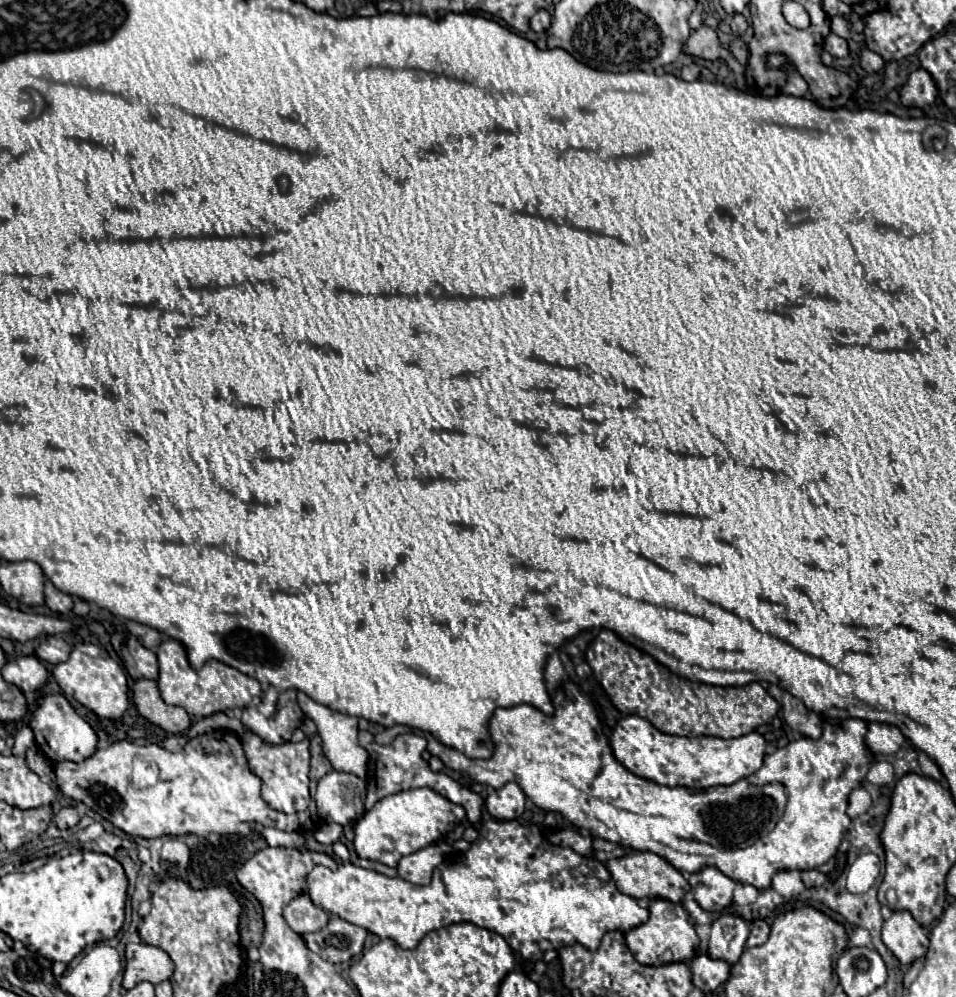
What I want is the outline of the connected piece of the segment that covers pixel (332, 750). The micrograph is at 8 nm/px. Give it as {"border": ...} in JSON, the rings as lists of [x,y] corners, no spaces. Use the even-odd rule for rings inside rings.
{"border":[[[299,693],[297,699],[299,699],[299,707],[303,709],[303,713],[317,725],[317,731],[319,731],[319,735],[323,739],[325,757],[331,761],[333,769],[335,771],[353,773],[353,775],[357,775],[357,777],[363,779],[365,773],[367,773],[367,759],[369,759],[369,755],[367,755],[367,751],[357,741],[357,717],[331,711],[329,707],[311,701],[305,693]]]}

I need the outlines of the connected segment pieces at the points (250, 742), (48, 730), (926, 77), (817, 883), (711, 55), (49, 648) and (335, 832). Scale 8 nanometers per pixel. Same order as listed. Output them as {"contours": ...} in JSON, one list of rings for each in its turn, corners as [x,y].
{"contours":[[[[253,731],[243,733],[243,747],[249,761],[249,769],[261,777],[261,795],[271,809],[282,812],[301,812],[309,805],[309,739],[299,743],[269,745]]],[[[45,695],[39,709],[33,713],[31,729],[35,733],[37,747],[45,753],[47,759],[53,763],[59,761],[85,761],[97,751],[97,735],[91,729],[91,725],[75,713],[75,709],[69,705],[69,701],[63,695]]],[[[917,69],[909,75],[909,81],[901,89],[901,103],[907,107],[931,105],[937,97],[937,87],[933,77],[925,69]]],[[[809,869],[809,871],[801,873],[801,879],[803,879],[805,887],[821,887],[827,877],[819,869]]],[[[701,25],[697,31],[693,31],[683,49],[689,55],[697,55],[701,59],[711,59],[711,61],[727,55],[727,49],[723,49],[715,29],[707,27],[707,25]]],[[[47,637],[35,649],[35,657],[41,661],[47,661],[49,665],[59,665],[67,661],[69,653],[71,653],[71,647],[61,637]]],[[[323,823],[314,832],[315,839],[324,845],[332,845],[337,842],[342,835],[343,827],[335,823]]]]}

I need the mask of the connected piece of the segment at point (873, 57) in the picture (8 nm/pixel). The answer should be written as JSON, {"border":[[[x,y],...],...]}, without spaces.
{"border":[[[863,49],[861,51],[861,67],[867,71],[867,73],[875,73],[883,67],[883,59],[877,57],[877,53],[869,51],[869,49]]]}

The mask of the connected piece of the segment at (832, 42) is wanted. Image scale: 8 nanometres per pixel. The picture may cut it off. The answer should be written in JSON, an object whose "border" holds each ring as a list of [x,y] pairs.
{"border":[[[831,33],[827,39],[825,39],[825,51],[829,51],[833,57],[847,57],[849,55],[849,47],[847,47],[847,41],[835,33]]]}

